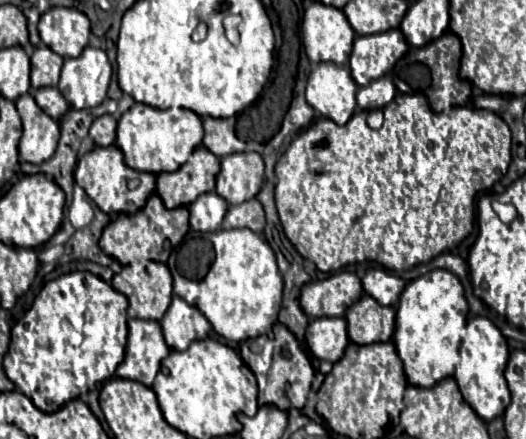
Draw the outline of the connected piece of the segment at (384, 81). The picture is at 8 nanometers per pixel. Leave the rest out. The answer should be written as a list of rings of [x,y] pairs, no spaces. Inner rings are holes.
[[[382,76],[356,92],[356,102],[360,110],[378,110],[388,104],[396,94],[396,86],[388,76]]]

